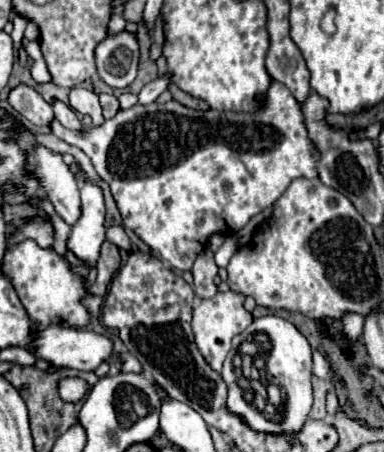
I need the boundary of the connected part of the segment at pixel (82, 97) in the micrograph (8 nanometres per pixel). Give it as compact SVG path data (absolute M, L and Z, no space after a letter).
M73 88L69 92L69 106L83 114L83 116L91 116L91 124L93 126L101 126L103 124L103 114L101 114L101 106L99 106L99 98L95 92L85 90L85 88Z

